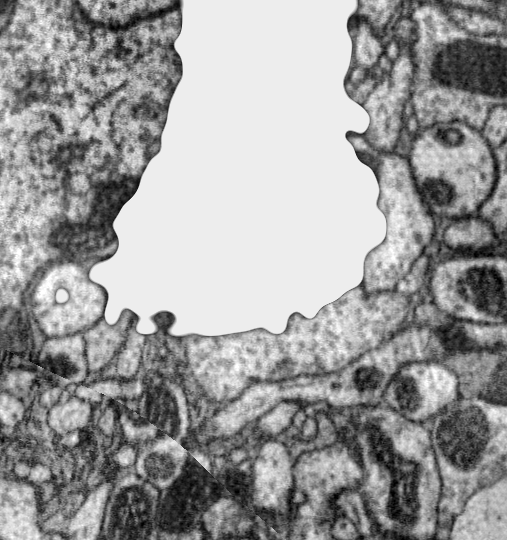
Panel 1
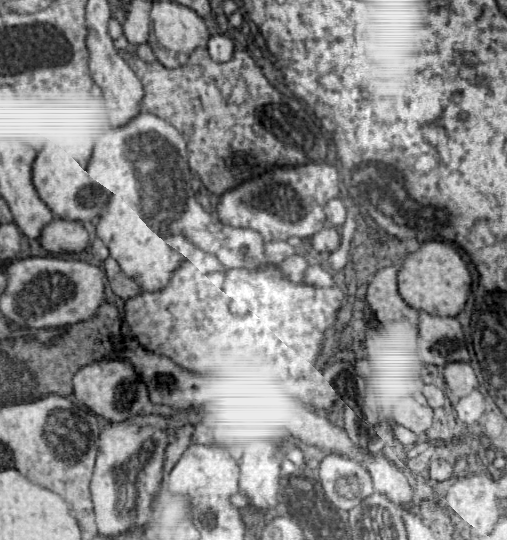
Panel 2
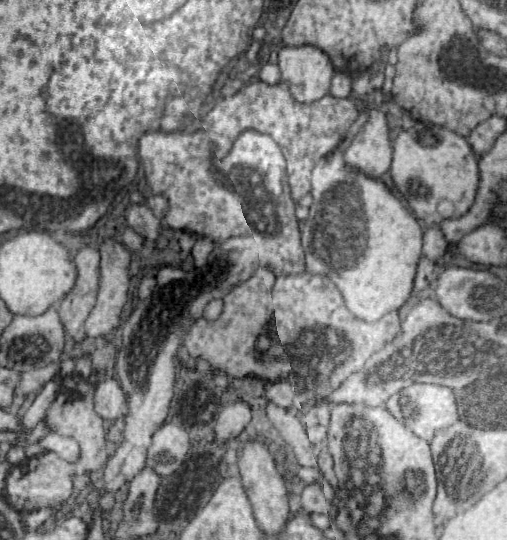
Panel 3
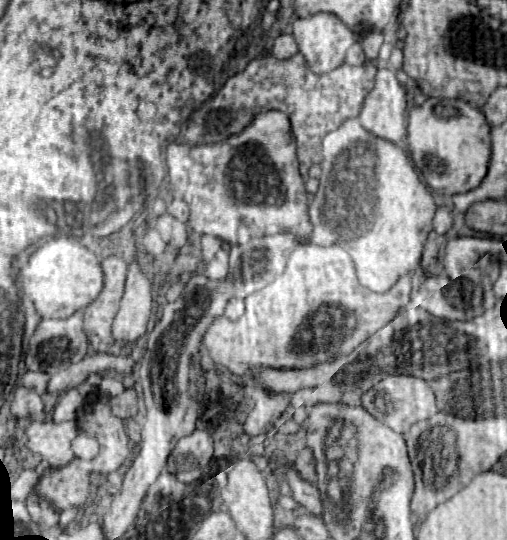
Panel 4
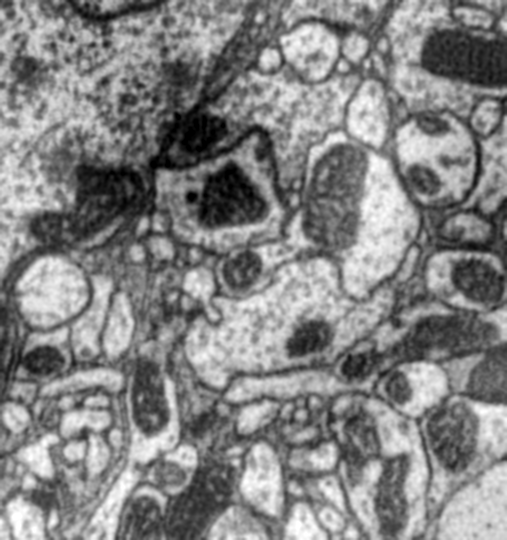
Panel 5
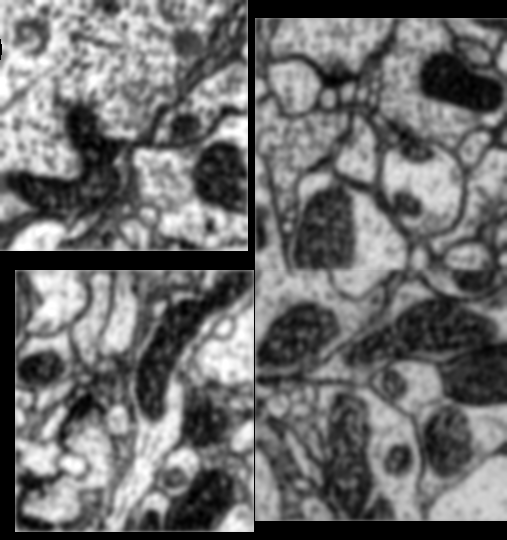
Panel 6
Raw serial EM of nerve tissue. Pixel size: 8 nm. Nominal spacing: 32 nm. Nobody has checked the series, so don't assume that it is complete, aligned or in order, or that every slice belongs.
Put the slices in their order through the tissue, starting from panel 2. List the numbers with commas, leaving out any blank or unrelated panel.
2, 1, 5, 4, 6, 3

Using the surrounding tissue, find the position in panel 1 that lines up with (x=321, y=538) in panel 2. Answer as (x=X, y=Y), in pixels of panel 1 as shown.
(x=186, y=518)

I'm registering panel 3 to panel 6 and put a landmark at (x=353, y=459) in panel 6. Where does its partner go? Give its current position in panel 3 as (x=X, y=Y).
(x=367, y=482)

